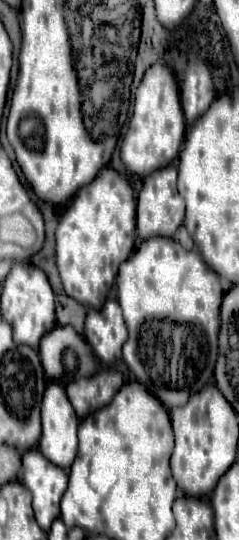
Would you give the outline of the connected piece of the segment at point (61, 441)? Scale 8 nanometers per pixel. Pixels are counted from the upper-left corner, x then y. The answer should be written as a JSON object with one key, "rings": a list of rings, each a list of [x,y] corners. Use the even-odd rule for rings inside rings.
{"rings":[[[51,383],[45,391],[45,401],[41,405],[41,425],[43,435],[39,441],[39,451],[47,461],[61,469],[69,469],[77,455],[77,427],[79,417],[73,413],[65,389]]]}

